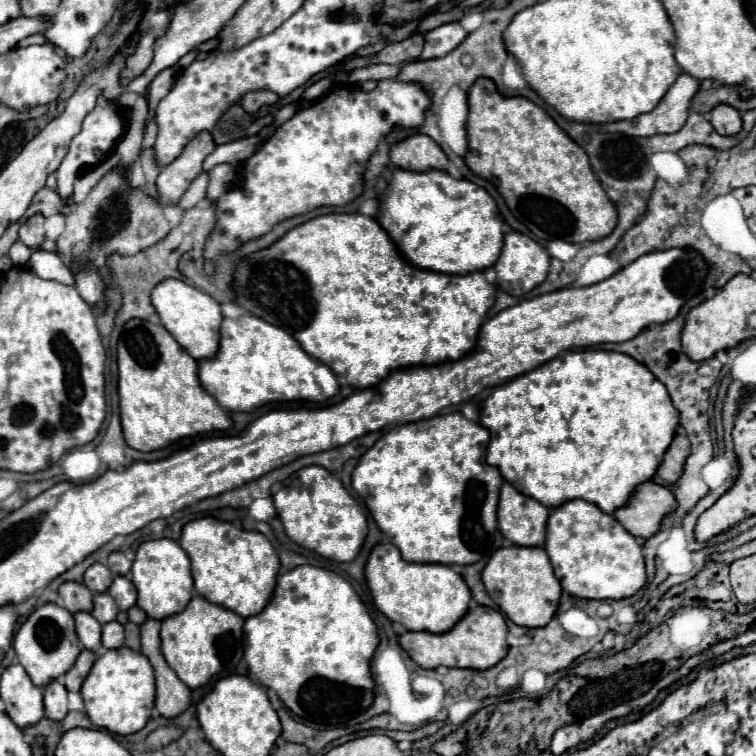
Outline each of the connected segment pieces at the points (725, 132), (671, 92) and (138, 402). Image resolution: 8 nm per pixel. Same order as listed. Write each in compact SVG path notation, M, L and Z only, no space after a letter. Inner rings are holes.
M715 106L711 110L711 124L721 136L735 136L741 132L741 116L731 106Z
M681 74L675 84L667 90L667 94L661 98L657 108L653 108L647 114L641 114L633 120L621 120L603 124L601 132L625 132L627 136L655 136L655 134L673 134L683 128L687 116L691 98L695 96L699 88L699 80Z
M145 320L125 324L117 348L119 398L123 408L125 442L139 452L161 450L177 440L207 432L223 432L233 426L223 410L197 380L197 360L163 328Z

